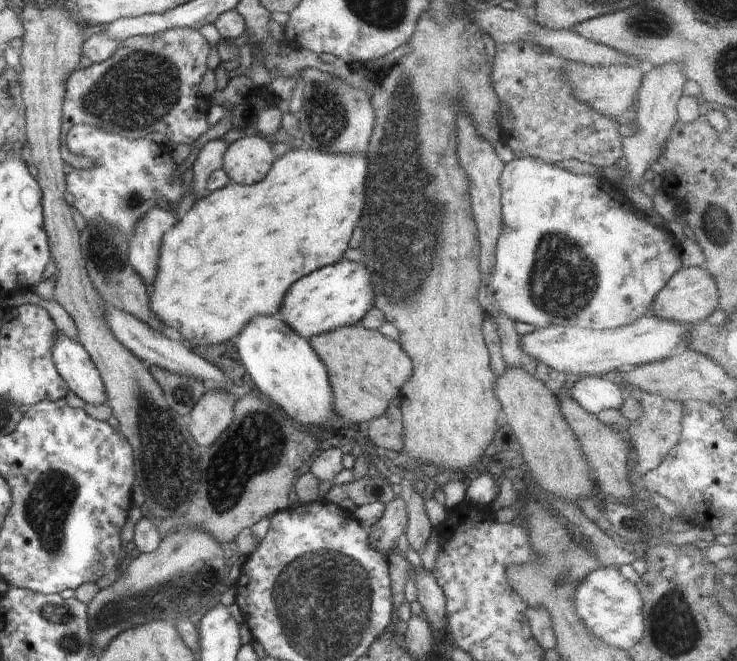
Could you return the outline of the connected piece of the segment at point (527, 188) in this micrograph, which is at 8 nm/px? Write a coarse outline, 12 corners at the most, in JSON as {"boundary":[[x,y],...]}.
{"boundary":[[500,176],[486,316],[616,329],[683,267],[604,177]]}

